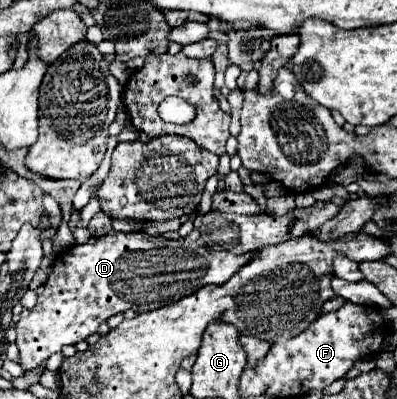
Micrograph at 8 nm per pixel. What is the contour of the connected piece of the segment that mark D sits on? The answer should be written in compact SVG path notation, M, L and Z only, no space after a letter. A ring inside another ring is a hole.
M112 232L108 236L92 238L82 246L76 244L56 258L52 274L44 284L44 292L38 296L36 306L16 324L16 346L20 350L18 364L24 372L34 370L52 354L60 352L62 346L86 340L86 336L94 334L102 322L128 308L134 312L148 312L184 298L190 292L194 294L206 284L218 286L228 282L246 262L250 262L250 258L254 258L254 254L258 252L234 256L226 250L216 252L212 248L202 248L200 242L184 244L182 238L166 240L144 232ZM182 272L192 272L186 274L186 282L182 280ZM168 274L176 276L170 284L154 284L154 278ZM136 278L142 278L142 296L126 286Z

